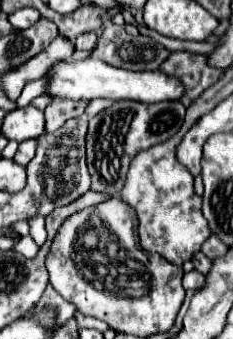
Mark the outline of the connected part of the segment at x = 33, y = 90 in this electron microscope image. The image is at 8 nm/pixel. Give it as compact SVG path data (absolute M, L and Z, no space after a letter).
M41 77L41 79L37 79L37 81L29 83L29 85L23 89L23 93L21 93L21 97L19 97L17 105L19 105L19 107L25 107L25 105L29 105L35 97L43 95L43 87L47 87L47 85L43 85L43 83L47 83L47 81L49 81L47 77Z

